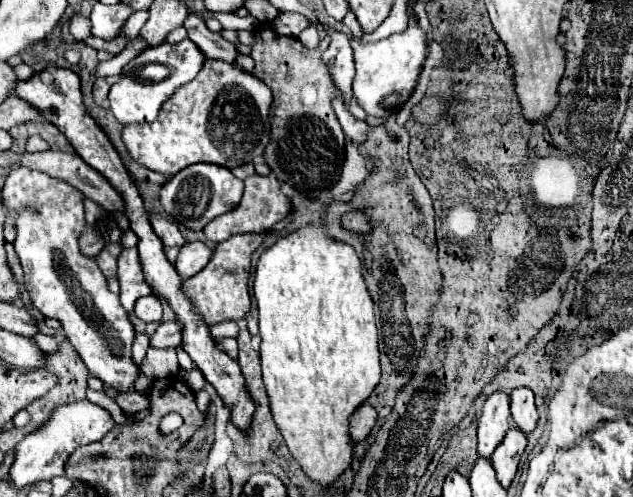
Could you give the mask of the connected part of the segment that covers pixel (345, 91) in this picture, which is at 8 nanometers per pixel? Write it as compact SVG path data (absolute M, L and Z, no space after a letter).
M333 31L331 33L331 45L327 51L321 53L321 59L327 63L331 71L331 81L343 95L343 103L349 107L351 103L351 81L355 75L355 65L353 65L353 51L349 45L349 37L345 33Z

